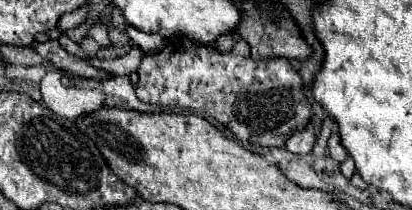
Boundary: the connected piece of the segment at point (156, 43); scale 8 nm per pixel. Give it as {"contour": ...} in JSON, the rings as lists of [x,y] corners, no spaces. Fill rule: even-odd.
{"contour":[[[127,26],[127,34],[143,52],[155,52],[163,48],[163,38],[159,34],[145,34],[141,30],[135,30],[133,26]]]}

